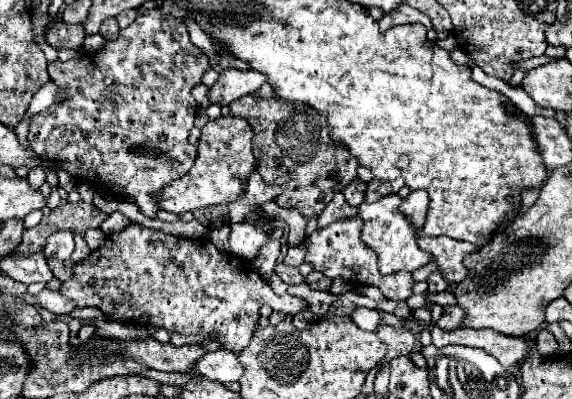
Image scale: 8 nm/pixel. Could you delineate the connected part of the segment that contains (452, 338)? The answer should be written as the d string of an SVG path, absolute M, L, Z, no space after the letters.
M438 325L432 327L432 343L434 343L434 347L458 343L458 345L484 349L486 353L494 355L506 369L520 363L532 349L530 341L526 343L522 337L500 335L492 329L476 331L476 329L468 329L468 327L458 327L454 331L444 331Z

